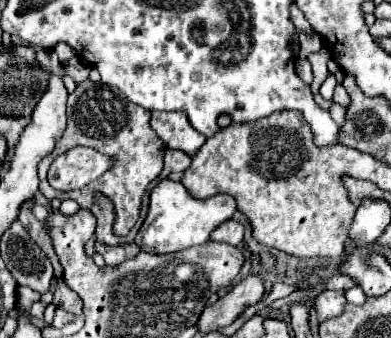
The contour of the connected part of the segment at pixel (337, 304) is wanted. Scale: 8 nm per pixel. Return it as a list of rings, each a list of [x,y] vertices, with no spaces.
[[[330,291],[330,301],[326,301],[326,307],[314,307],[316,313],[318,313],[318,319],[324,321],[324,319],[330,319],[330,317],[336,317],[342,313],[346,305],[346,299],[344,299],[344,293],[340,291]]]

